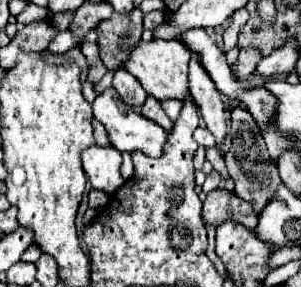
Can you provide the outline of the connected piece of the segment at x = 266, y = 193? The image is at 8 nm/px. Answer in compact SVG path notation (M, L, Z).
M235 107L231 111L231 141L233 145L225 153L225 163L227 163L229 175L235 179L235 193L245 201L251 201L253 209L259 213L267 205L267 201L275 195L281 179L277 169L269 163L269 151L265 149L265 141L261 137L257 121L243 107Z

